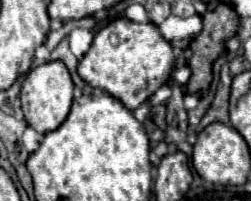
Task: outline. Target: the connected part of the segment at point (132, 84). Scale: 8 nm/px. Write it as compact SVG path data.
M120 17L94 35L90 51L80 59L78 75L92 87L102 89L120 99L126 109L134 111L148 101L152 93L168 83L176 55L172 45L160 35L154 23L134 23Z

